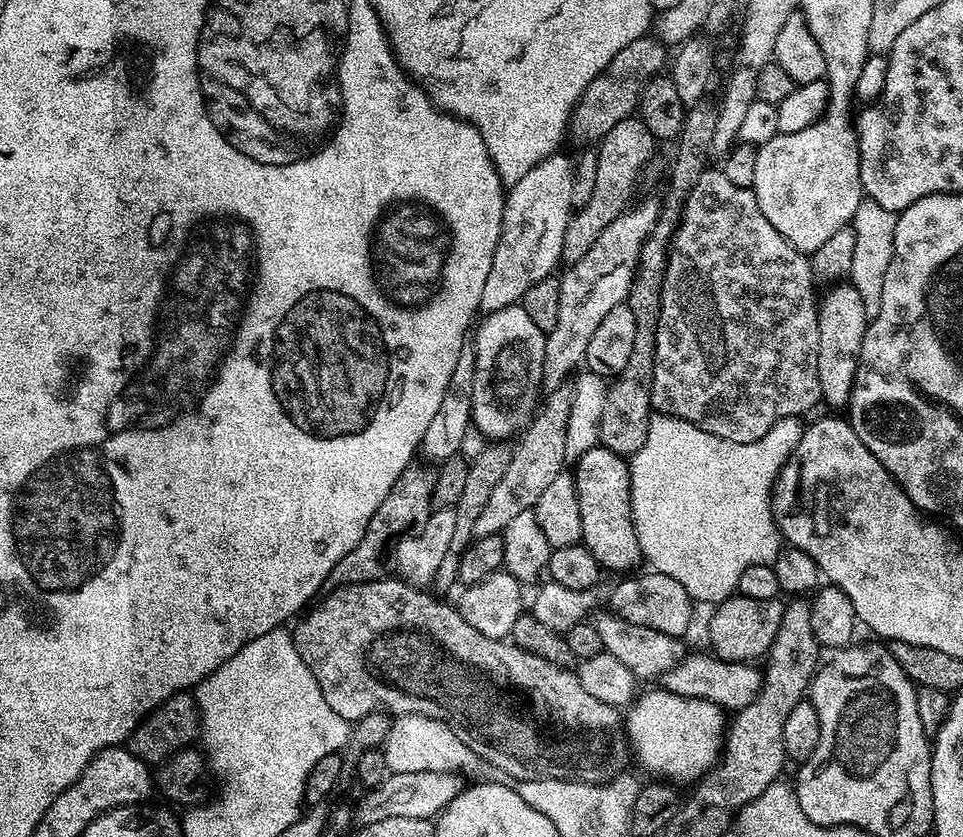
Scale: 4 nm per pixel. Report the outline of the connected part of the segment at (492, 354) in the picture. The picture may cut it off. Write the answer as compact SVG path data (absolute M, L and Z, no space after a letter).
M513 306L511 308L503 308L501 312L491 313L487 317L488 320L480 328L480 333L476 336L476 345L474 351L476 353L476 377L474 378L474 398L472 399L472 422L475 431L479 433L485 441L488 442L504 442L500 440L508 440L512 435L523 433L528 425L534 419L534 413L538 408L538 400L536 402L535 396L539 394L540 387L546 384L544 379L544 363L546 362L546 333L538 330L538 326L534 326L534 321L530 319L530 314L526 314L526 310L522 306Z

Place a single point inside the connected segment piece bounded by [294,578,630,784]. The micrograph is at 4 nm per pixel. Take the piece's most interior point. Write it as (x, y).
(386, 647)

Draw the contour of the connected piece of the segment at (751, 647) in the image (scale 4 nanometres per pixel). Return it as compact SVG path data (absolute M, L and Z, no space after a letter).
M733 594L723 604L715 605L712 617L708 620L708 640L712 643L711 651L721 660L756 662L760 656L767 657L768 651L772 648L778 630L784 625L785 601L777 598L775 600L755 600L746 598L739 594Z

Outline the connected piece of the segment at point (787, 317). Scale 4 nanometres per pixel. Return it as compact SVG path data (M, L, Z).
M707 170L698 179L698 184L694 186L692 193L688 195L685 201L683 212L680 214L679 227L675 231L675 236L671 240L671 248L668 251L668 265L665 270L665 278L661 288L661 316L658 318L658 326L656 327L656 351L654 353L654 374L652 375L652 407L657 413L665 416L676 416L680 420L690 422L694 426L698 426L702 430L706 430L706 434L714 434L723 440L730 442L754 442L758 438L762 438L771 430L771 428L782 418L794 416L803 417L803 412L808 412L817 403L821 403L820 382L818 380L818 292L812 289L814 285L814 277L812 274L812 261L805 253L797 250L794 246L790 246L790 242L786 242L786 238L782 238L782 234L778 234L778 230L774 230L774 226L770 226L770 222L766 222L766 214L762 214L762 210L756 201L756 193L751 188L739 188L734 186L734 182L730 182L730 178L726 178L723 170Z

